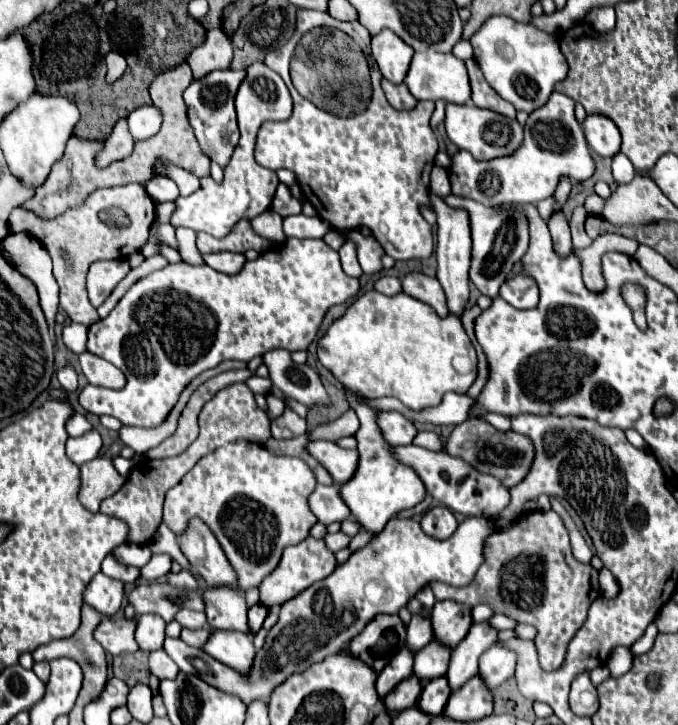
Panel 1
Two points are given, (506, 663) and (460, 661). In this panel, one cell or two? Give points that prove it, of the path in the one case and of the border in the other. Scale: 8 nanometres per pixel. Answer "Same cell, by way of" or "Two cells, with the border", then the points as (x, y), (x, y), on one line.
Two cells, with the border (479, 674), (479, 658), (490, 647), (492, 647), (492, 645), (499, 643)

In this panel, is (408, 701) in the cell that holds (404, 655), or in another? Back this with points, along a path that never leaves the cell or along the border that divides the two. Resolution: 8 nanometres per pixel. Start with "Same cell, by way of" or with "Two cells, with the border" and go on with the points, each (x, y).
Two cells, with the border (382, 699), (386, 698), (386, 695), (400, 681), (411, 677), (413, 674)

